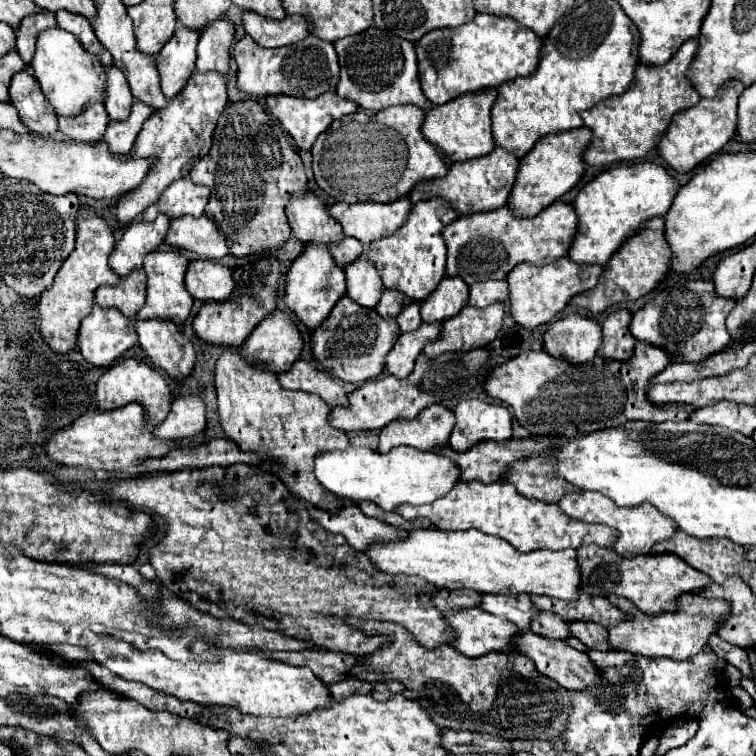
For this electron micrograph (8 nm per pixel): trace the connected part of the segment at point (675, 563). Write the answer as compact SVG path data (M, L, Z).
M595 544L577 548L581 564L581 590L591 596L625 596L645 614L661 614L663 610L675 612L677 598L687 592L699 592L707 588L713 580L703 572L691 568L685 560L675 554L647 554L635 558L623 558L611 548L601 548Z

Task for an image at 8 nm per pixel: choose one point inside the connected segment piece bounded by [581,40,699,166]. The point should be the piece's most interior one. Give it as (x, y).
(622, 131)

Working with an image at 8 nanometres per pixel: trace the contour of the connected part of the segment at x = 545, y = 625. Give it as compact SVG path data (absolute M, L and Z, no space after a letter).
M539 612L533 618L531 630L535 634L539 634L539 636L553 638L553 640L567 640L571 636L569 626L565 624L565 620L561 616L557 616L557 614L551 614L551 612Z

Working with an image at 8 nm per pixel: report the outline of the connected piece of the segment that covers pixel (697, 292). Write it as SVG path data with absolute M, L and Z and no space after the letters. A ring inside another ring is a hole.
M691 280L657 292L655 298L633 314L629 328L637 340L663 348L675 362L701 362L729 344L731 336L725 328L725 318L733 306L735 300L717 296L711 282Z

